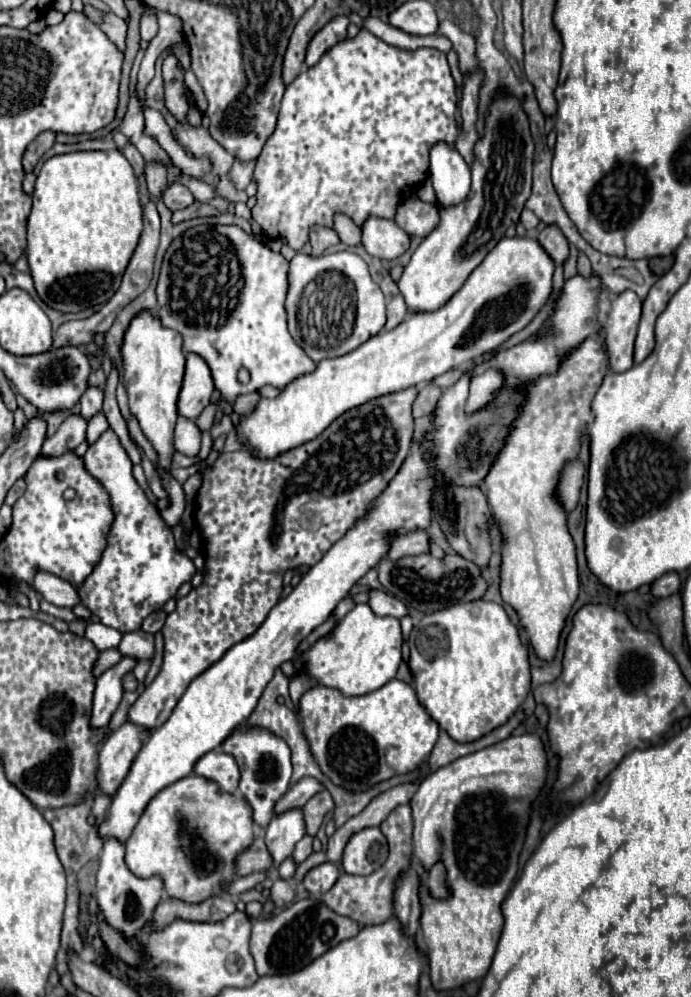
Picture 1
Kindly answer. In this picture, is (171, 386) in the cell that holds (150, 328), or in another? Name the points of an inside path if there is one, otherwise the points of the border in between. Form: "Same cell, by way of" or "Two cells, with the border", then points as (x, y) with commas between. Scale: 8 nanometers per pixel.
Same cell, by way of (156, 390)

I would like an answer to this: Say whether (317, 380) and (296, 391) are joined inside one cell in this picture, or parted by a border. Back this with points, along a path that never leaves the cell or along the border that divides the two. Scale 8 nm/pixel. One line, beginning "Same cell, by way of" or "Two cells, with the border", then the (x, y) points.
Same cell, by way of (308, 393)

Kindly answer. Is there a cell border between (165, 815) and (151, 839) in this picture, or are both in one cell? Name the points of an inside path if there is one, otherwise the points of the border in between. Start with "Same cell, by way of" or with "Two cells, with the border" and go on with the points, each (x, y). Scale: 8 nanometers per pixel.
Same cell, by way of (158, 828)

